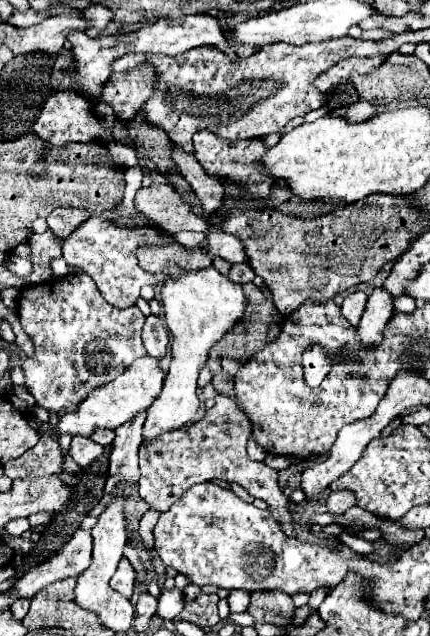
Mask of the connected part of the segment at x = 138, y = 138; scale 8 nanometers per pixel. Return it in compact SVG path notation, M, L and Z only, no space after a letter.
M131 122L127 124L129 136L137 146L137 158L147 158L155 164L155 170L165 174L165 172L175 172L175 162L171 158L173 144L167 140L167 134L161 128L151 128L149 124L143 122Z

